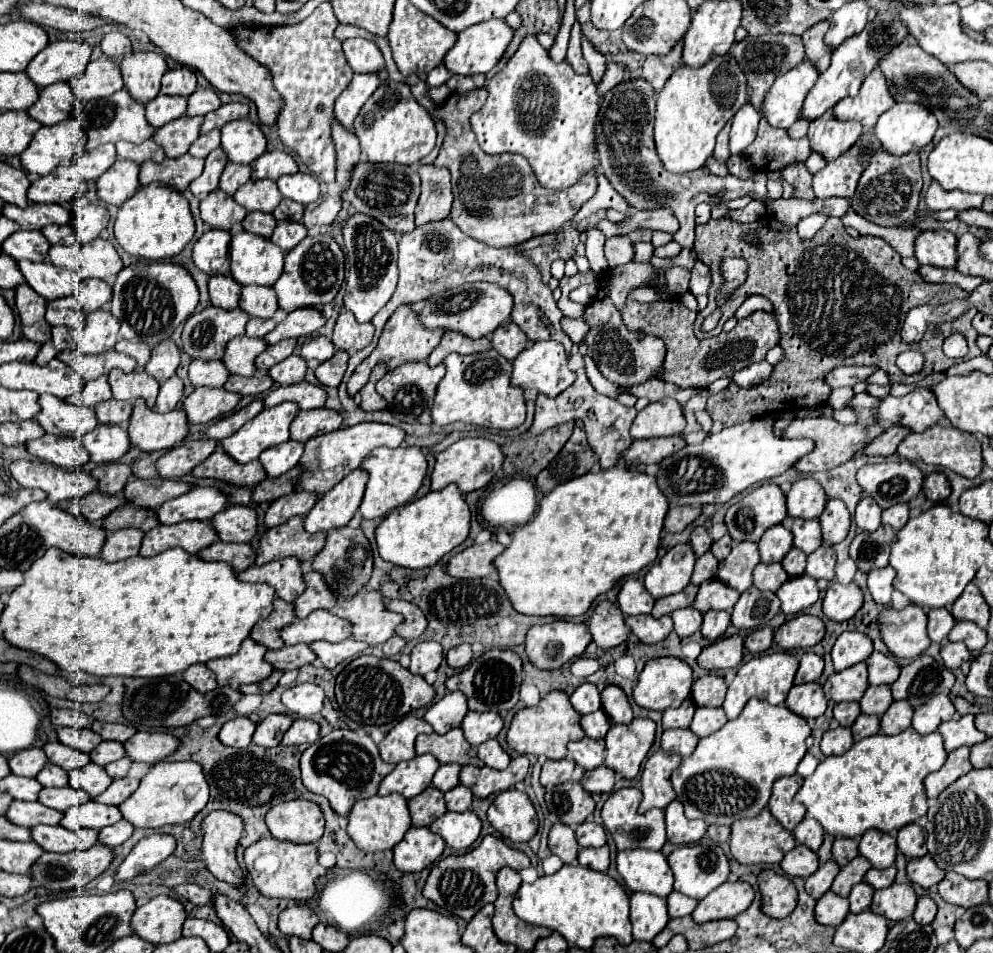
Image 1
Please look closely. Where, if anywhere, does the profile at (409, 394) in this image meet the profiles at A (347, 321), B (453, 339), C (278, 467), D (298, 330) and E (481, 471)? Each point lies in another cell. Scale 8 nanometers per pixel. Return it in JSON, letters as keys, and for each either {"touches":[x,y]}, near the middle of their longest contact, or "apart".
{"A":"apart","B":{"touches":[432,365]},"C":"apart","D":"apart","E":"apart"}

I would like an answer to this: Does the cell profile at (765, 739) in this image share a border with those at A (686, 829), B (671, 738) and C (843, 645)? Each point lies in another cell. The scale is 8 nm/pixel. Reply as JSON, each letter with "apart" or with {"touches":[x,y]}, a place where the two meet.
{"A":{"touches":[688,817]},"B":{"touches":[693,750]},"C":"apart"}

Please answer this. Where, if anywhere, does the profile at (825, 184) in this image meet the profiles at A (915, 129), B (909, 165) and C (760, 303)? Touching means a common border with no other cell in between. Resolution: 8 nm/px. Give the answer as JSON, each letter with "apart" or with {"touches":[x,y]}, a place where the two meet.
{"A":{"touches":[876,138]},"B":{"touches":[863,171]},"C":"apart"}

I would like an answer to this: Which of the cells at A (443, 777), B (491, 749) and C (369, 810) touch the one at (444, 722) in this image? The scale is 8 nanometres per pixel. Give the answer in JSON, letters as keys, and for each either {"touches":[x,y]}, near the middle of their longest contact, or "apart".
{"A":"apart","B":"apart","C":"apart"}

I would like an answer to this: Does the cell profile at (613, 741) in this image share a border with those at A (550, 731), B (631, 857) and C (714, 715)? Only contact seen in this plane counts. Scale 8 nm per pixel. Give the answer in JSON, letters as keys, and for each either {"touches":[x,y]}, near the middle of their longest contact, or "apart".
{"A":"apart","B":"apart","C":"apart"}

